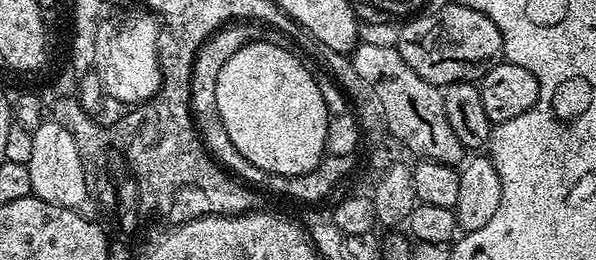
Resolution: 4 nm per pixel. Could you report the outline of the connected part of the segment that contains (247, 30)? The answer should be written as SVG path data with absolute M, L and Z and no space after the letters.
M229 23L217 33L212 33L200 45L200 50L196 52L196 58L192 64L192 78L190 79L190 103L192 104L192 120L196 123L196 132L200 134L200 139L204 143L205 150L229 174L235 175L239 180L247 183L252 178L254 163L230 143L230 135L226 135L226 127L222 123L222 115L218 111L218 75L222 72L222 67L226 67L226 59L234 55L242 47L246 47L250 42L257 40L257 26L252 23Z

